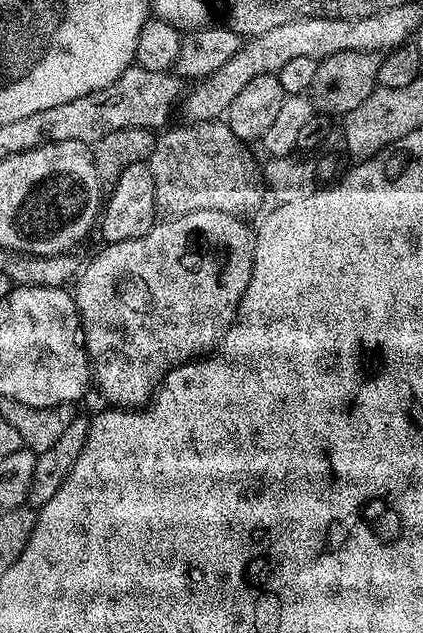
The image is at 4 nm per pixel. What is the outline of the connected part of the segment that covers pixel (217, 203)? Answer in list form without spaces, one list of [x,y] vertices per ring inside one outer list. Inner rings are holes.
[[[224,120],[183,125],[165,129],[147,160],[154,176],[157,211],[173,218],[199,210],[226,212],[236,218],[254,213],[263,204],[264,194],[266,198],[266,187],[261,163],[248,151],[249,143],[234,136]]]

